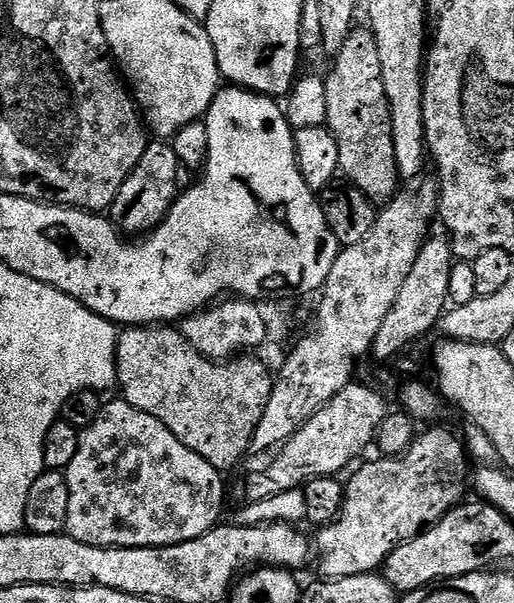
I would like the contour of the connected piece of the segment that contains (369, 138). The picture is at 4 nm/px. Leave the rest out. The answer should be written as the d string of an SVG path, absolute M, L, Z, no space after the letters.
M353 29L343 43L343 47L339 49L337 55L332 56L331 63L333 63L333 68L330 69L329 75L326 74L324 76L325 88L327 89L327 109L323 112L323 119L335 139L335 145L337 145L339 149L340 174L344 176L352 186L361 190L374 204L384 204L386 201L392 199L394 195L398 194L399 187L397 187L397 183L399 184L399 176L397 173L397 162L395 161L395 141L393 140L393 126L391 125L389 102L387 101L387 93L383 89L383 65L379 65L379 45L375 45L375 37L372 31L368 29L362 29L362 31Z

